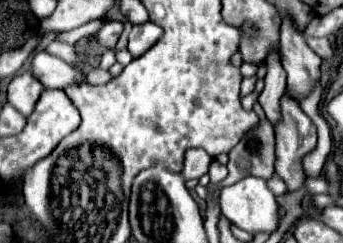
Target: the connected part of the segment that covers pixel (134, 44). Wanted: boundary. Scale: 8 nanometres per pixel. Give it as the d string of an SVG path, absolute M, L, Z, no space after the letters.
M145 22L145 24L133 26L127 48L137 58L143 52L147 52L161 38L161 34L163 34L163 30L157 24L153 24L153 22Z

